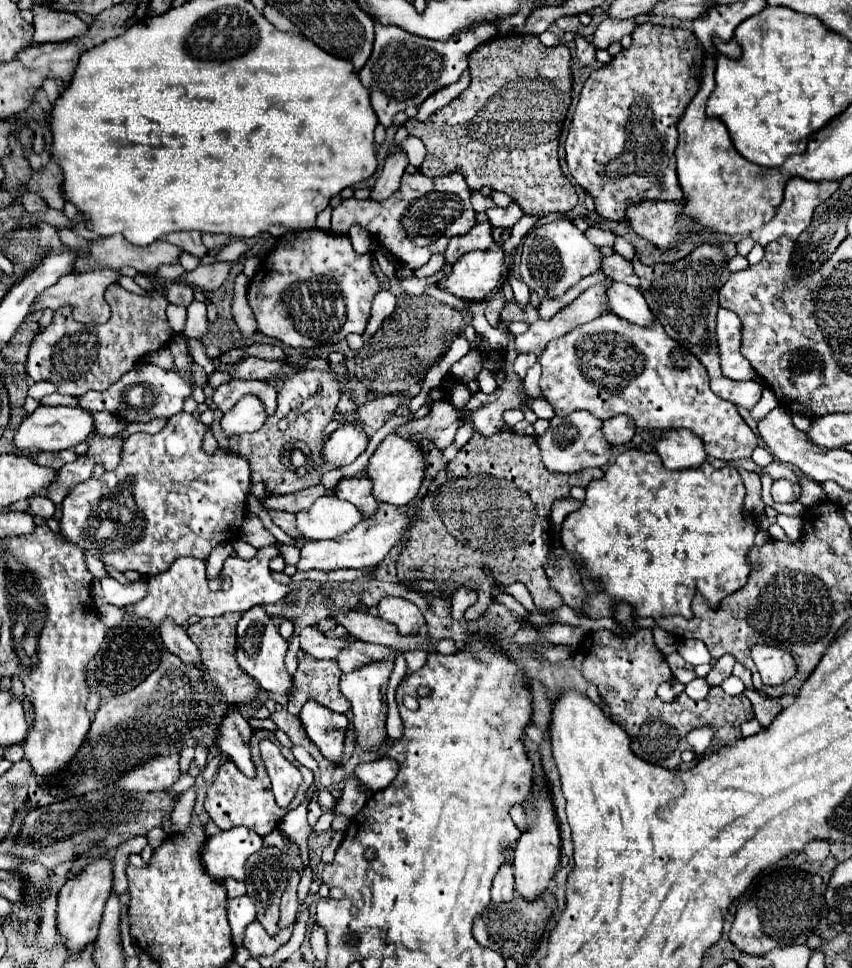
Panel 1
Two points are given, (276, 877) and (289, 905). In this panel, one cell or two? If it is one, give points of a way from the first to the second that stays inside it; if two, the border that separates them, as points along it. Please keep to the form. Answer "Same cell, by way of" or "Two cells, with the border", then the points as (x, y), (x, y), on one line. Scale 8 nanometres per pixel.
Two cells, with the border (281, 931), (279, 924), (280, 900), (287, 888), (289, 875), (294, 870), (300, 872)

